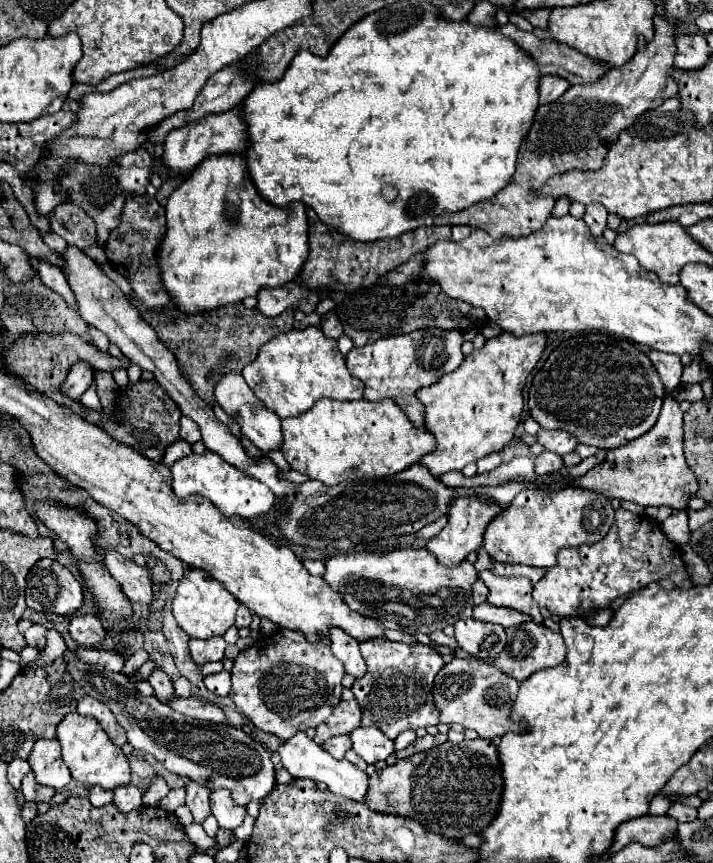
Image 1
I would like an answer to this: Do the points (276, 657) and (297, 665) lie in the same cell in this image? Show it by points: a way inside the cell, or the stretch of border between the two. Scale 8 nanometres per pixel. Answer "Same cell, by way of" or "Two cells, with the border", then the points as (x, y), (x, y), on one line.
Same cell, by way of (289, 667)

